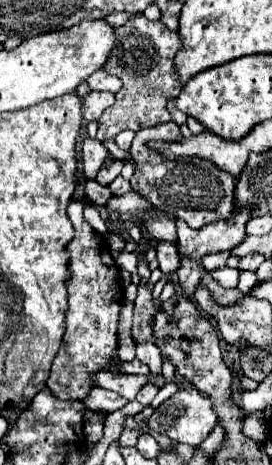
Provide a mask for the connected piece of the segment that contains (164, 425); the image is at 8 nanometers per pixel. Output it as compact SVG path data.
M181 387L173 397L169 397L167 401L163 401L155 413L149 417L147 423L143 423L145 427L167 435L169 439L177 441L177 443L187 443L187 445L199 445L199 441L203 441L203 437L207 437L207 433L211 433L211 429L217 425L217 413L215 413L215 405L211 405L213 401L203 395L201 391L197 391L195 387Z

